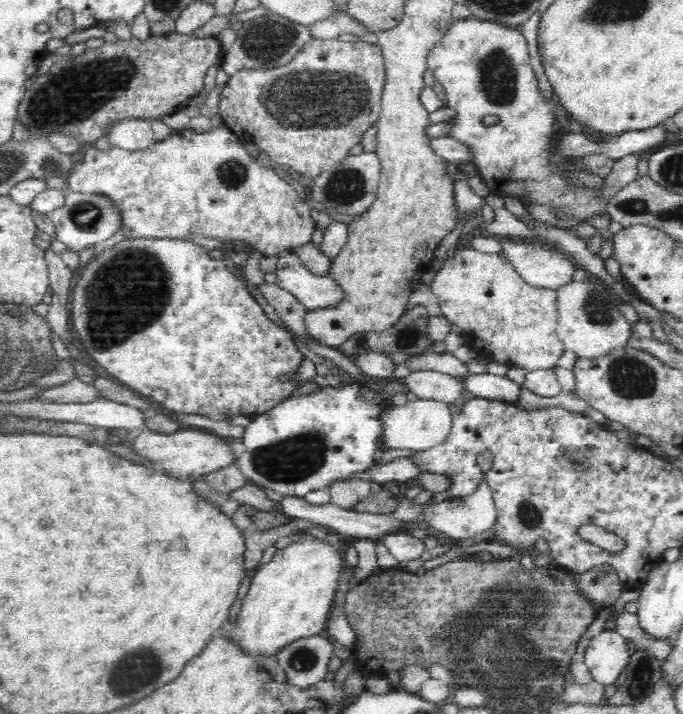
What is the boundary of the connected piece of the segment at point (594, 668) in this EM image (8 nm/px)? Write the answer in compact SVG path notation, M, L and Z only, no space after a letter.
M610 628L592 637L584 653L584 662L594 682L603 685L615 682L629 658L625 638Z

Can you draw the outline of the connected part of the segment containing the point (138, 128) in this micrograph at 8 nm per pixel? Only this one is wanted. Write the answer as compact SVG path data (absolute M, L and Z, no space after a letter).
M143 118L114 122L104 135L107 136L110 146L131 151L148 148L157 141L150 120Z

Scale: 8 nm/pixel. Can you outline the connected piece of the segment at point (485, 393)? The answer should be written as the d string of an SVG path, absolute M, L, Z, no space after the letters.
M490 373L468 374L459 378L468 393L490 401L500 401L516 404L520 398L521 386L508 379L507 376L492 375Z

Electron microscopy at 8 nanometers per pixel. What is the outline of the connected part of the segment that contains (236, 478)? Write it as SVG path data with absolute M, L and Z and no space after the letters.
M236 461L216 472L200 475L191 482L196 493L202 495L206 501L220 503L227 499L233 490L246 485L248 477L240 470L240 465Z

